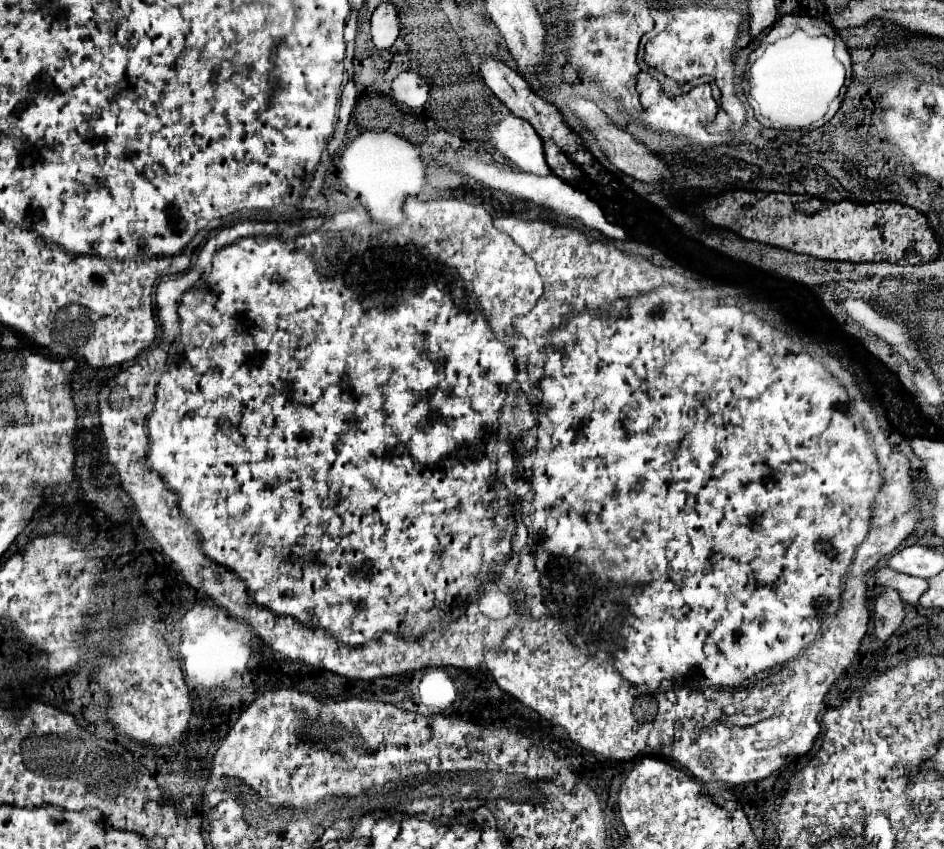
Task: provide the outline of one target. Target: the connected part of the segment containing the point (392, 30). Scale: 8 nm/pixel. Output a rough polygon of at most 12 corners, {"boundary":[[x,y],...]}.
{"boundary":[[380,4],[371,16],[374,46],[390,48],[400,32],[396,7]]}

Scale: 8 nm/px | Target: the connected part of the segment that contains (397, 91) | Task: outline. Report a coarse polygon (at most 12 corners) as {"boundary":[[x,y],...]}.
{"boundary":[[414,72],[392,80],[392,98],[420,108],[428,84]]}

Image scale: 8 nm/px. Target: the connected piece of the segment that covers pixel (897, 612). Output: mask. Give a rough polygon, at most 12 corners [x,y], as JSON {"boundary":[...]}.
{"boundary":[[896,590],[874,598],[874,634],[886,642],[904,618]]}

